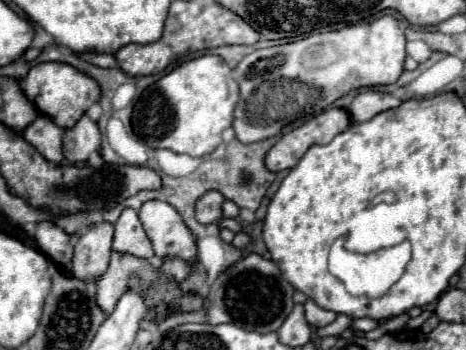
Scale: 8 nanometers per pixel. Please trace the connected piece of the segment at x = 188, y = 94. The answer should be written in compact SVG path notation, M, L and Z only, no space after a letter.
M205 54L177 66L141 94L133 110L133 120L131 120L133 132L151 148L169 148L177 154L203 158L221 142L221 132L231 126L233 108L237 100L239 100L239 88L231 76L231 68L225 64L221 56Z

